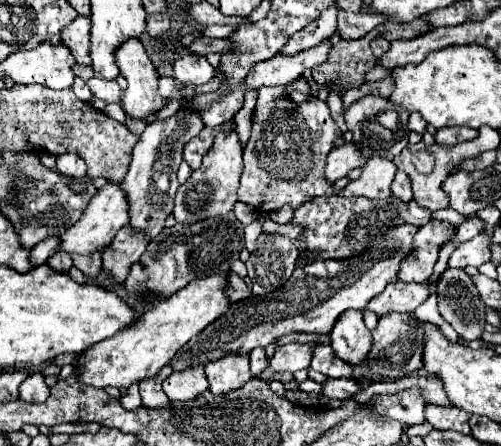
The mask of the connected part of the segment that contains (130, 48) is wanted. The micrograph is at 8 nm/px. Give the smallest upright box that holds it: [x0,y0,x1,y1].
[114,38,166,120]

